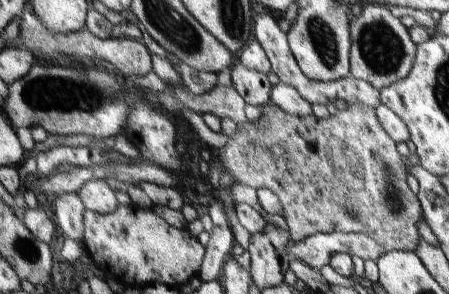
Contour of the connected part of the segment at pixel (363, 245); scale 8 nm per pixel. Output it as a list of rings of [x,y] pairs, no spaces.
[[[320,232],[296,244],[294,255],[317,270],[330,265],[331,259],[339,253],[357,255],[363,260],[371,259],[374,262],[386,253],[385,247],[377,239],[365,233]]]

